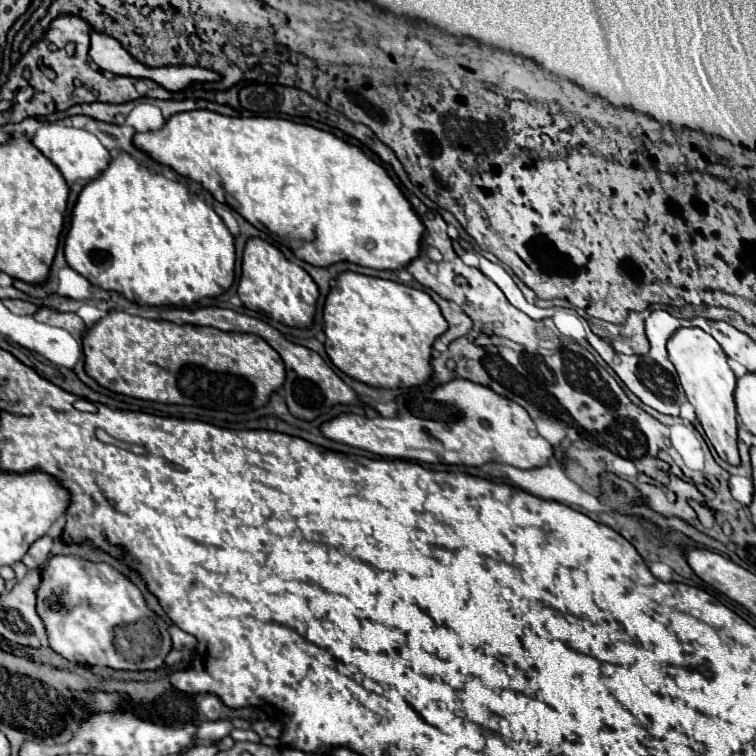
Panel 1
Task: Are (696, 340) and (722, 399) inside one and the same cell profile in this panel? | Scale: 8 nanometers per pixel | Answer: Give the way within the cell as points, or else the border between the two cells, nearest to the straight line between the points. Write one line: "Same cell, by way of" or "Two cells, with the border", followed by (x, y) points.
Same cell, by way of (707, 370)

